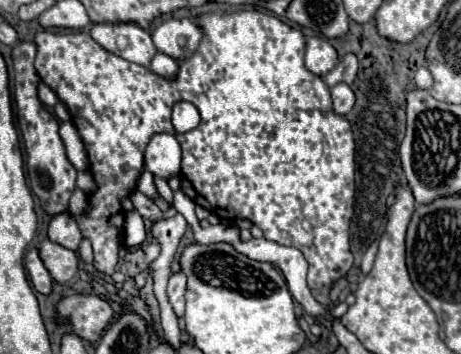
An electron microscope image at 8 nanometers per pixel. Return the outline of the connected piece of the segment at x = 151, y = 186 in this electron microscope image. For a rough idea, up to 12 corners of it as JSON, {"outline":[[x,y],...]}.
{"outline":[[143,171],[137,189],[149,199],[157,199],[153,173]]}

